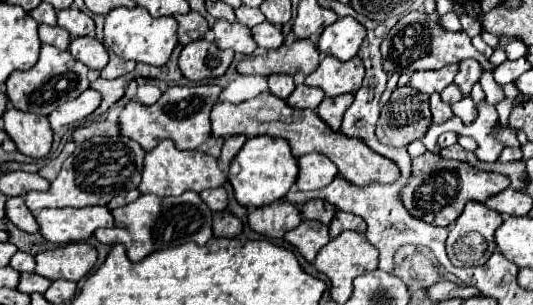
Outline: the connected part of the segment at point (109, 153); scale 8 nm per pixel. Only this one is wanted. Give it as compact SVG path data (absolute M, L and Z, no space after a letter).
M94 136L78 144L74 154L64 160L58 178L50 184L50 190L46 192L34 190L26 194L26 206L34 210L34 214L38 214L38 210L42 208L58 208L58 206L72 206L72 208L84 208L96 204L106 206L116 196L116 192L128 192L132 188L138 188L144 156L146 152L132 138Z

